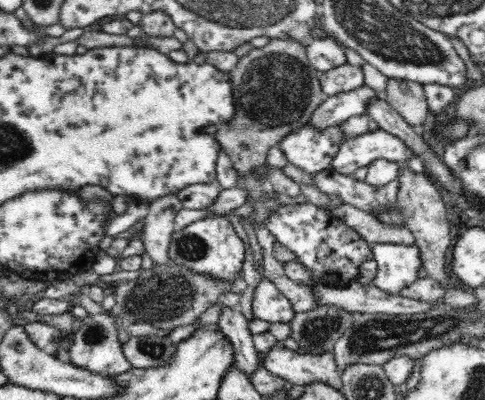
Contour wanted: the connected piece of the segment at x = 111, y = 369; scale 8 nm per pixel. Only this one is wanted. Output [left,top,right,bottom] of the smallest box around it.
[66,314,132,377]

